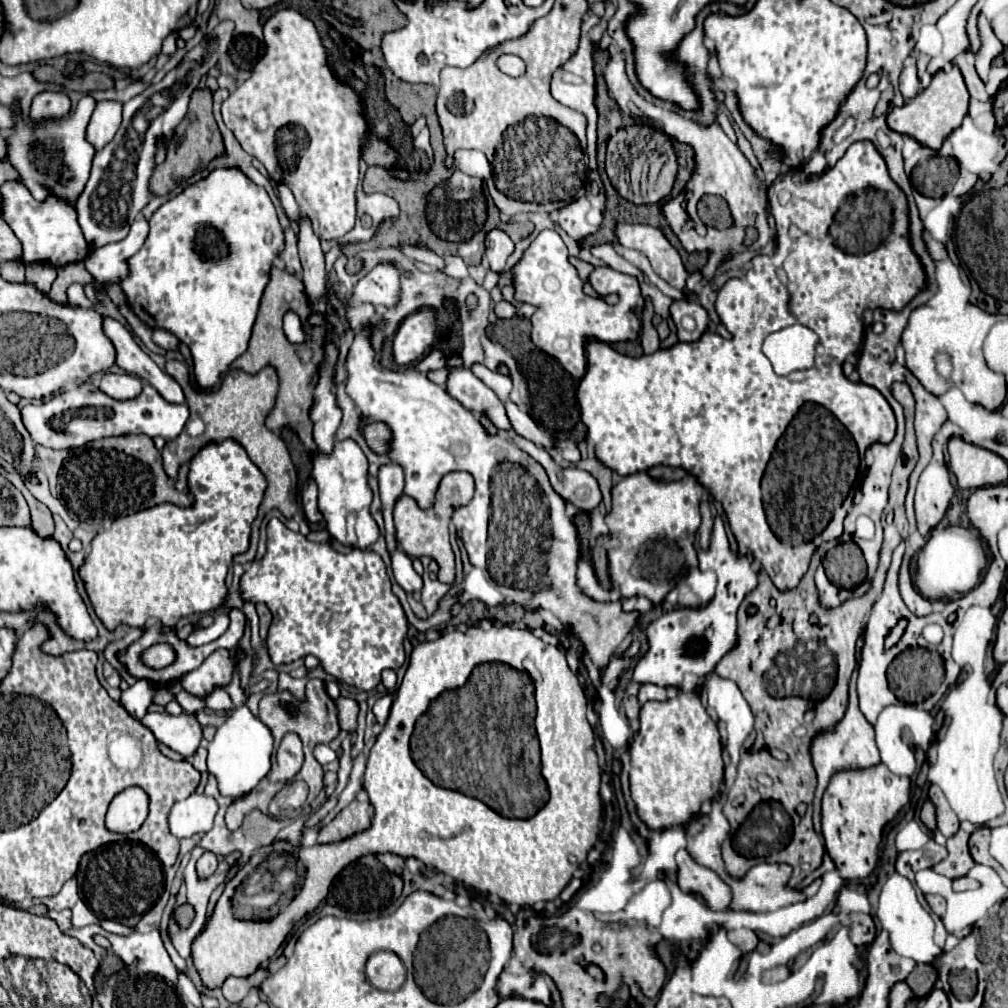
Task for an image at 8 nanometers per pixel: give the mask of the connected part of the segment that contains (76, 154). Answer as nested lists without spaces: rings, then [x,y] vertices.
[[[83,96],[77,104],[75,114],[67,118],[47,120],[39,124],[17,120],[13,132],[7,136],[9,158],[35,200],[43,200],[47,196],[47,188],[51,188],[55,194],[61,194],[71,200],[71,204],[75,204],[89,178],[89,168],[95,154],[95,148],[85,140],[85,128],[89,124],[93,108],[95,100],[91,96]]]

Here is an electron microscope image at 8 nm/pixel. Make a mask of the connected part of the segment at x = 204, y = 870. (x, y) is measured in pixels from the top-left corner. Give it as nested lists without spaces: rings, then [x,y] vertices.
[[[203,852],[203,856],[197,860],[197,872],[201,876],[211,876],[217,870],[217,854],[215,852]]]

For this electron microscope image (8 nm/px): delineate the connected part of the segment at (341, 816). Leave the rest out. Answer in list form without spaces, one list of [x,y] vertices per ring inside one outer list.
[[[353,800],[347,808],[343,808],[329,824],[319,830],[317,844],[331,844],[351,838],[359,832],[365,832],[371,824],[371,816],[367,812],[367,802]]]

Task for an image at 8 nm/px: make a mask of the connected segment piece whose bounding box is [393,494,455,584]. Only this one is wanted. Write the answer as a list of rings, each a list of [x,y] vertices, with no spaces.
[[[403,494],[395,504],[393,518],[395,518],[395,528],[397,528],[397,542],[409,556],[429,556],[439,564],[439,574],[437,578],[445,584],[455,582],[455,556],[449,544],[449,522],[451,522],[453,510],[421,510],[413,498]]]

